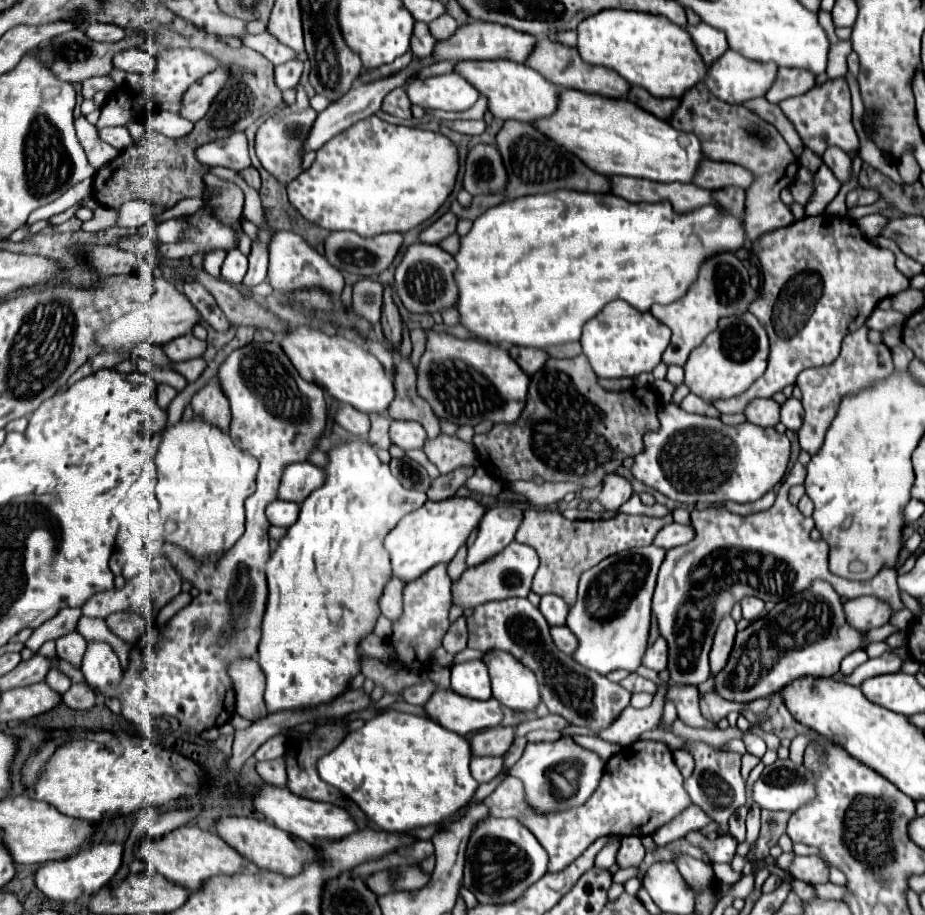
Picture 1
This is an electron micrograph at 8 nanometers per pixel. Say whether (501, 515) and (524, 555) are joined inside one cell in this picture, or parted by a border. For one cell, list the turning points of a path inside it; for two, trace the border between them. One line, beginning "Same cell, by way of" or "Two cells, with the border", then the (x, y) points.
Two cells, with the border (467, 567), (480, 565), (488, 558), (494, 556), (494, 554), (502, 552), (506, 546), (515, 541)

